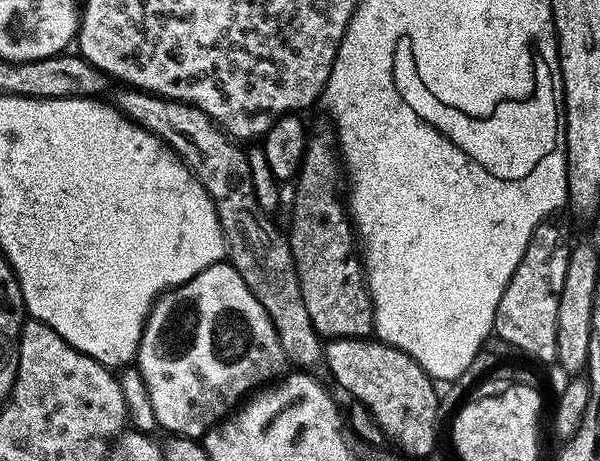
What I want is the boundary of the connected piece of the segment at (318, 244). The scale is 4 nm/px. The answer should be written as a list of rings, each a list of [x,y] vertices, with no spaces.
[[[309,145],[298,181],[308,186],[296,198],[296,207],[292,210],[292,230],[288,234],[288,242],[292,246],[292,255],[296,265],[298,284],[302,292],[302,300],[306,304],[306,312],[310,312],[312,327],[320,336],[333,338],[363,338],[373,333],[372,295],[368,293],[366,271],[361,255],[358,253],[358,238],[350,221],[349,211],[336,199],[336,194],[328,185],[332,182],[332,162],[328,159],[328,150],[324,146]]]

